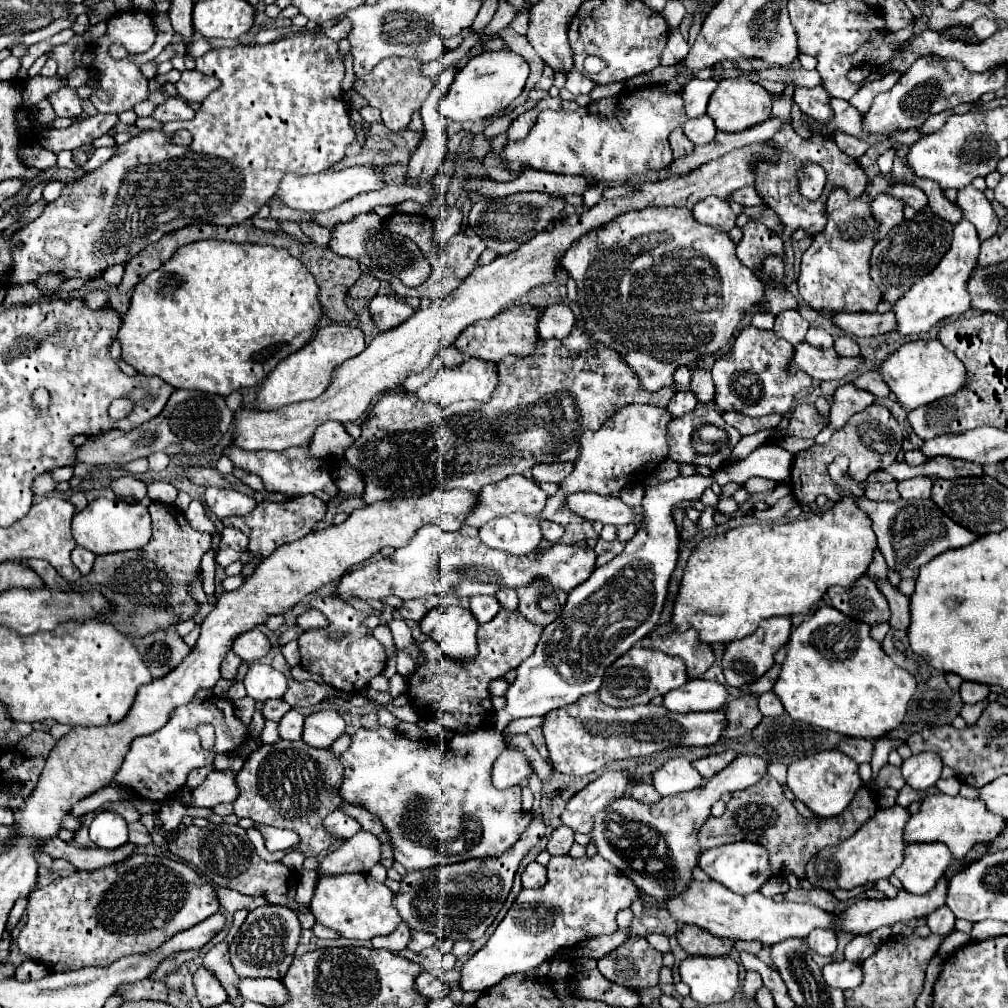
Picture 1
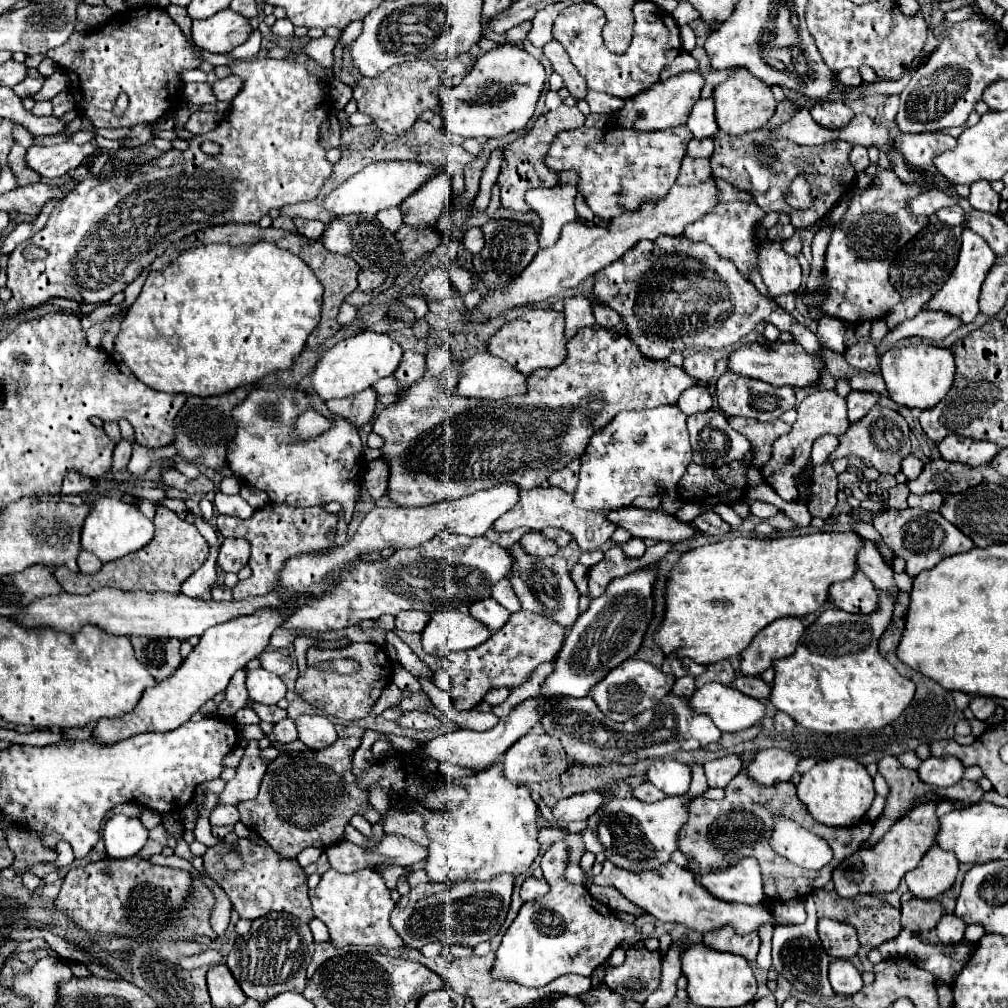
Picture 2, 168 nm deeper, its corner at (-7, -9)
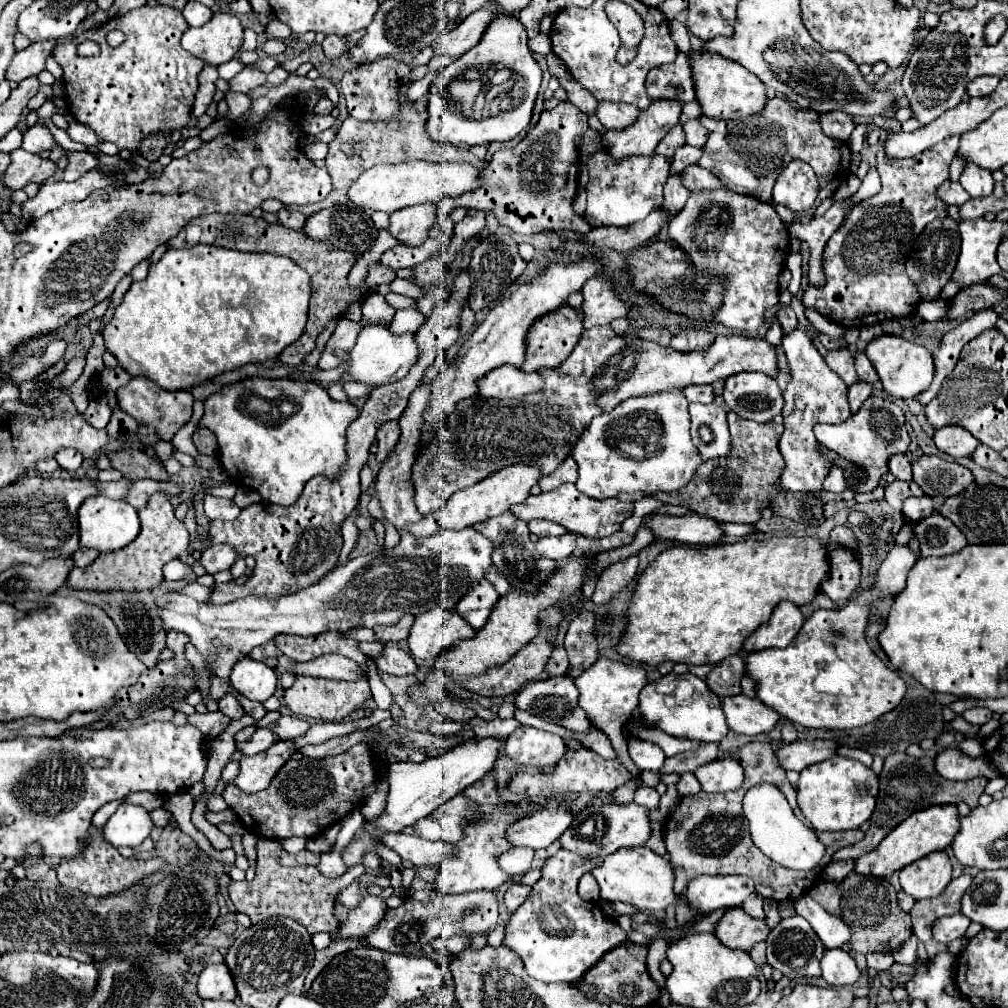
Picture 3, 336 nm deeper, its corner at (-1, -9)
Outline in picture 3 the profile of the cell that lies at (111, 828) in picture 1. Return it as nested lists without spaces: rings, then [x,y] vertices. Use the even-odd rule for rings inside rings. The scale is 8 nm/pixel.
[[[123,803],[103,827],[103,835],[113,847],[137,847],[149,837],[151,829],[153,821],[149,811],[139,805]]]

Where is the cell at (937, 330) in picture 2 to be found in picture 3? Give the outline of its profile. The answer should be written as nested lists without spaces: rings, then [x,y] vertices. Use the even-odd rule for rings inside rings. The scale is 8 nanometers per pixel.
[[[975,285],[959,291],[953,299],[953,307],[947,313],[947,319],[963,317],[965,311],[981,311],[987,307],[993,307],[1001,299],[1001,291],[993,289],[989,285]]]

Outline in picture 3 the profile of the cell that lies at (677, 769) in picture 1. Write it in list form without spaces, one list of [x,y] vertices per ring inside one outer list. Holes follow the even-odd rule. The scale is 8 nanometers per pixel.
[[[635,735],[627,737],[627,745],[629,745],[629,755],[633,759],[633,763],[641,769],[641,771],[659,771],[665,755],[661,751],[661,747],[657,747],[651,741],[643,741]]]

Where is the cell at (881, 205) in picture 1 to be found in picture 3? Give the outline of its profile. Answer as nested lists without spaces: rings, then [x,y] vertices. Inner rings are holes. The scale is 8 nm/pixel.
[[[947,179],[939,189],[937,189],[939,199],[943,199],[947,205],[963,205],[965,201],[969,201],[971,197],[967,195],[967,191],[963,191],[961,183]]]

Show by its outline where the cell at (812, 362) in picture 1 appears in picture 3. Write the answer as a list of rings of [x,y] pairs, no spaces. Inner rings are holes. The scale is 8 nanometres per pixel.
[[[609,325],[589,327],[563,365],[539,371],[545,379],[541,391],[519,399],[473,397],[459,403],[445,429],[441,429],[439,439],[419,451],[417,463],[423,465],[419,471],[427,469],[427,475],[415,471],[415,507],[421,515],[435,513],[455,491],[471,487],[517,461],[539,465],[543,475],[547,475],[571,455],[579,435],[583,435],[591,419],[611,411],[623,399],[683,389],[693,383],[715,383],[741,371],[761,371],[775,377],[775,347],[765,339],[717,335],[711,347],[703,351],[681,353],[673,347],[661,347],[633,335],[625,335],[623,339],[615,335]]]

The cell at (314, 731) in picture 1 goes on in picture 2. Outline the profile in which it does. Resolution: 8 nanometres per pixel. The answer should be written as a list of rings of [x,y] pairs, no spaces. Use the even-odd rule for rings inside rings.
[[[299,715],[297,717],[299,739],[309,749],[325,749],[337,741],[335,725],[323,715]]]

